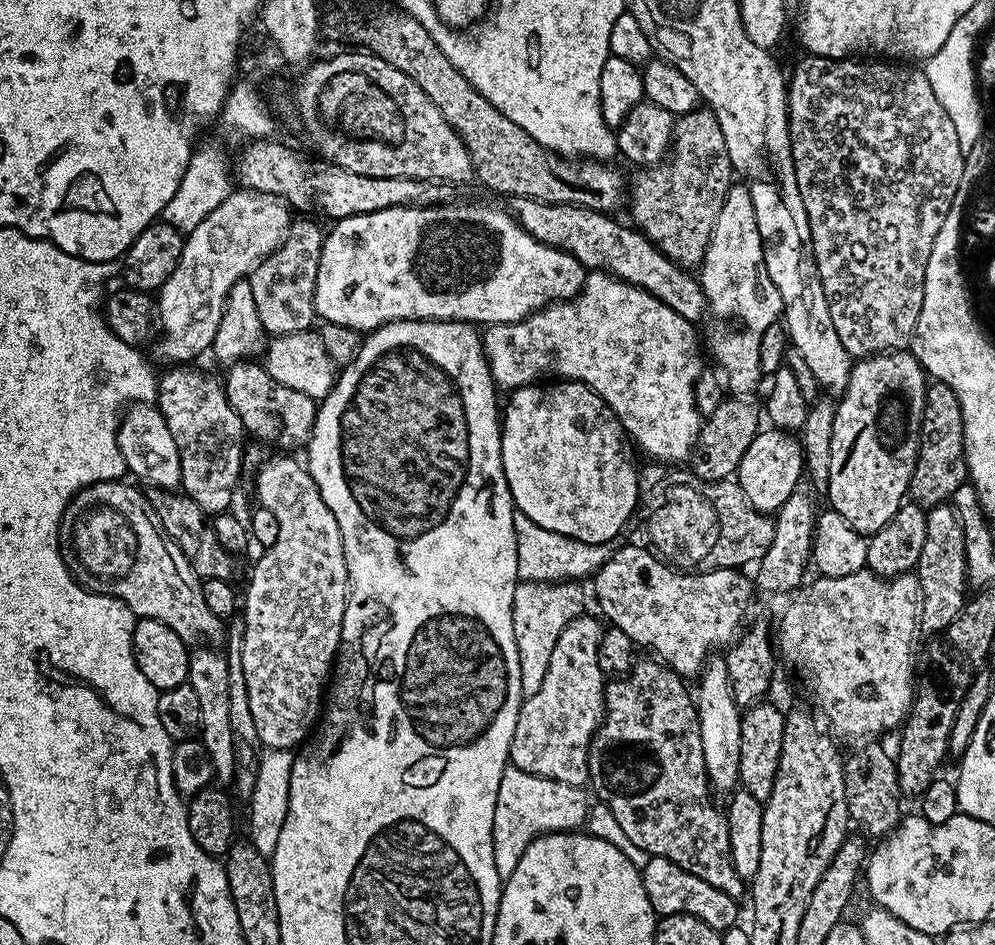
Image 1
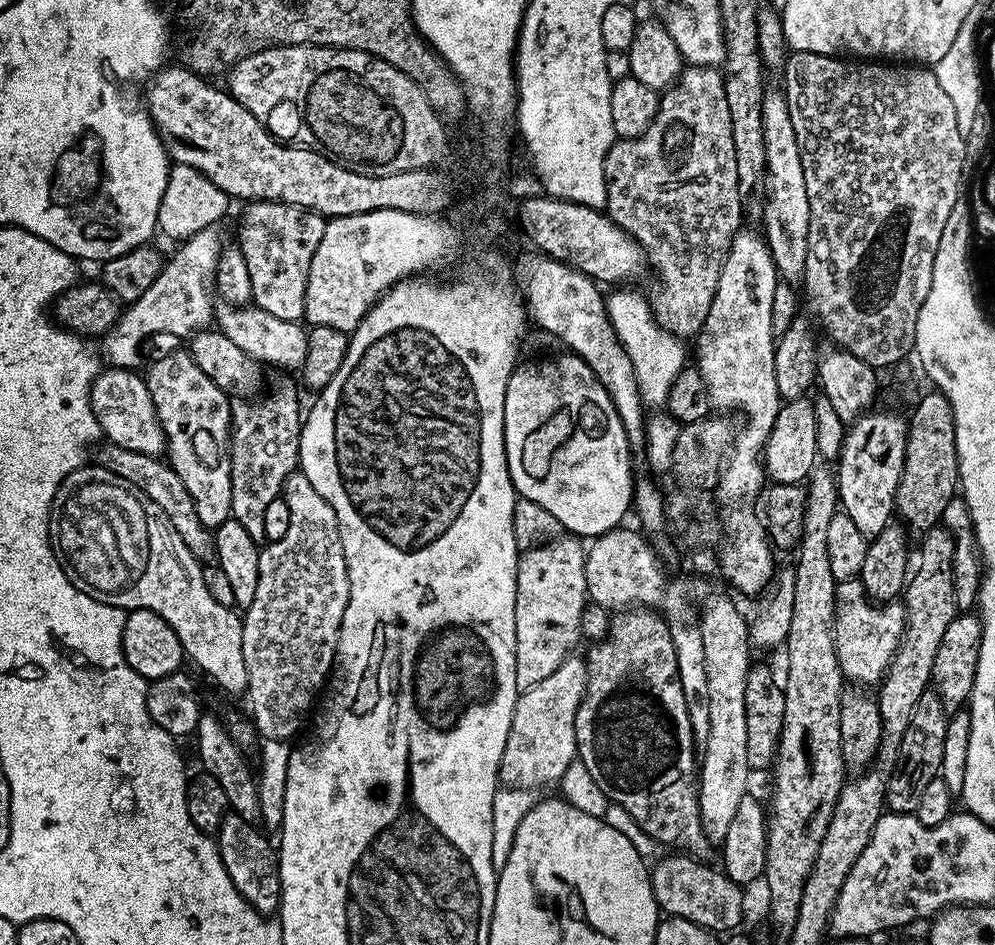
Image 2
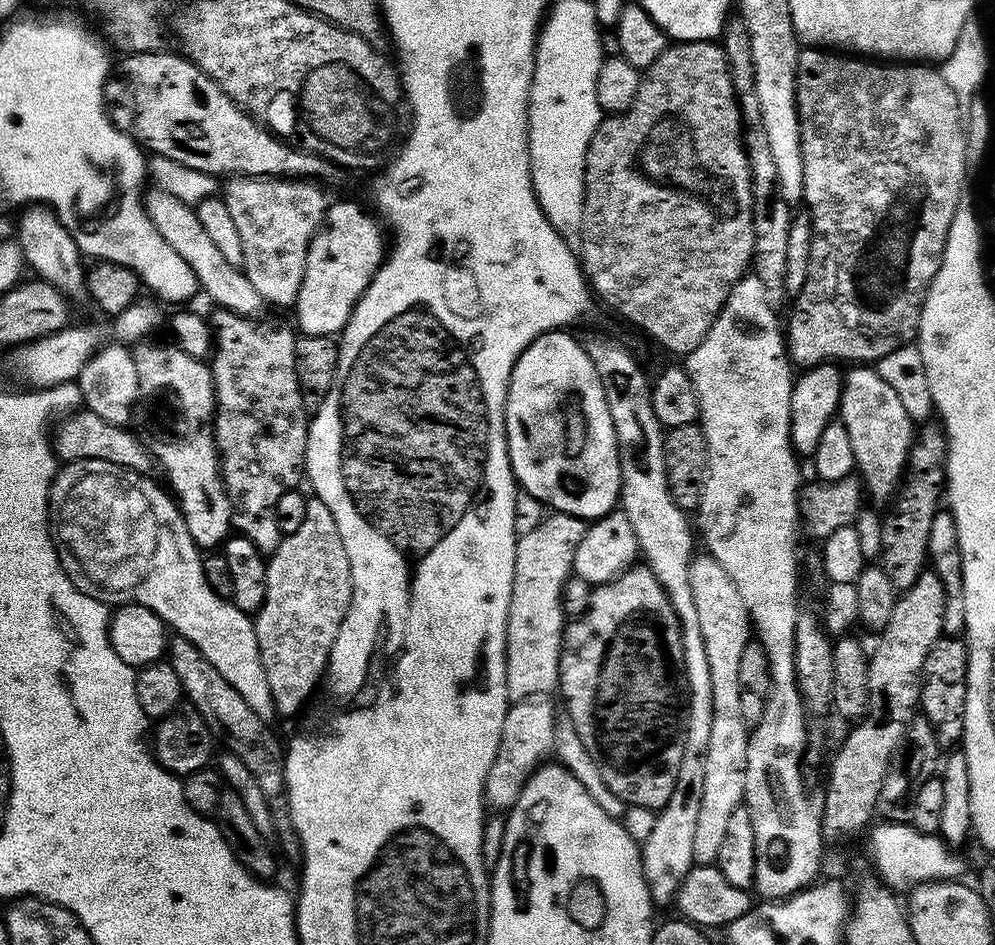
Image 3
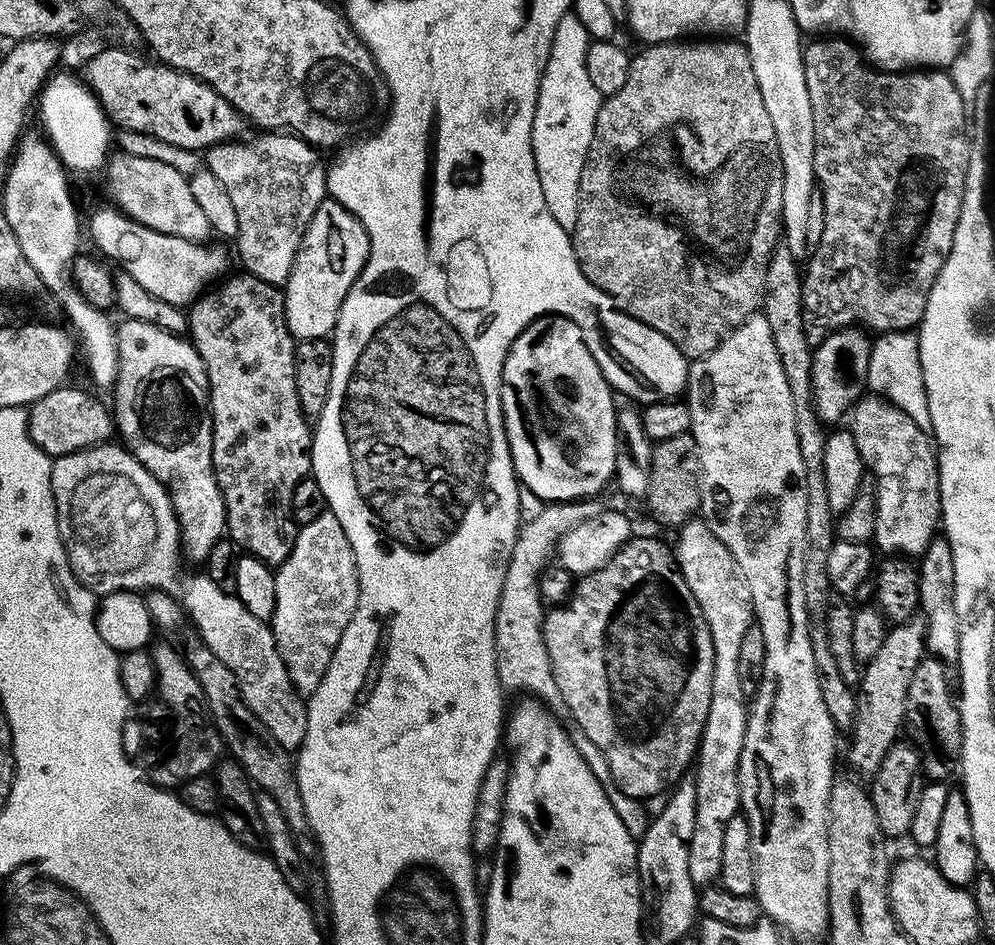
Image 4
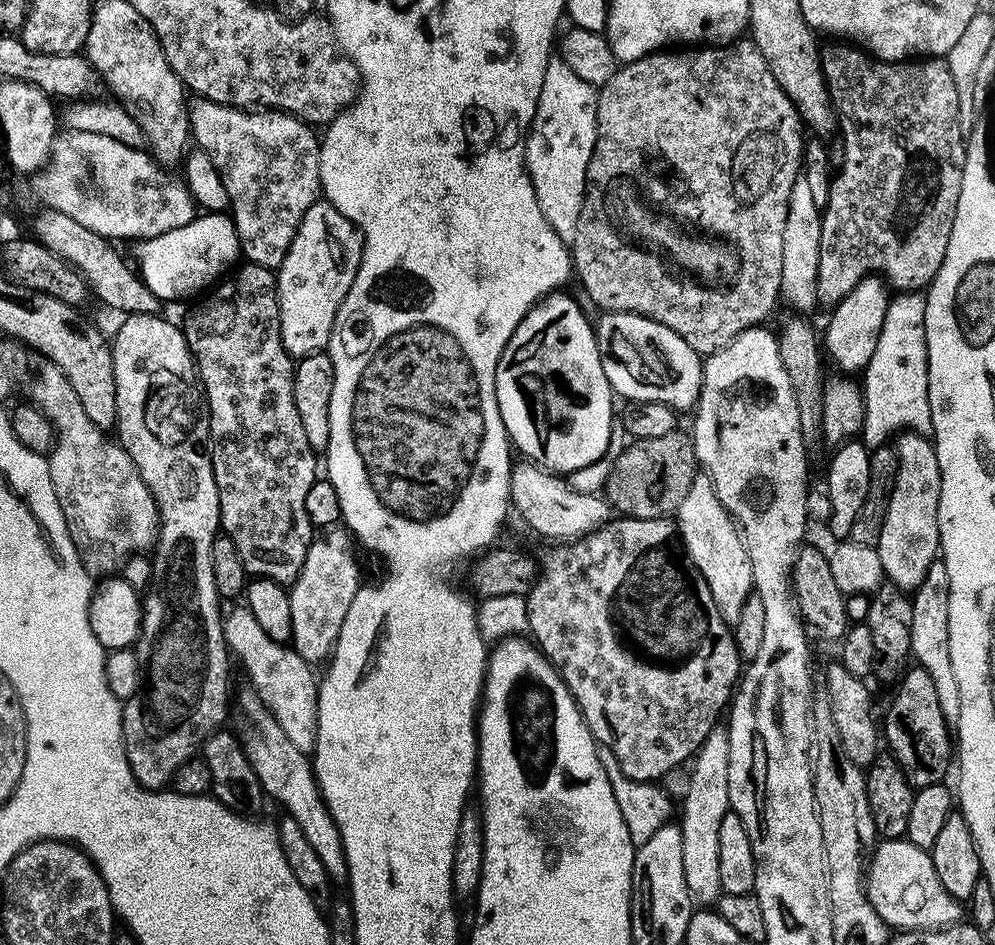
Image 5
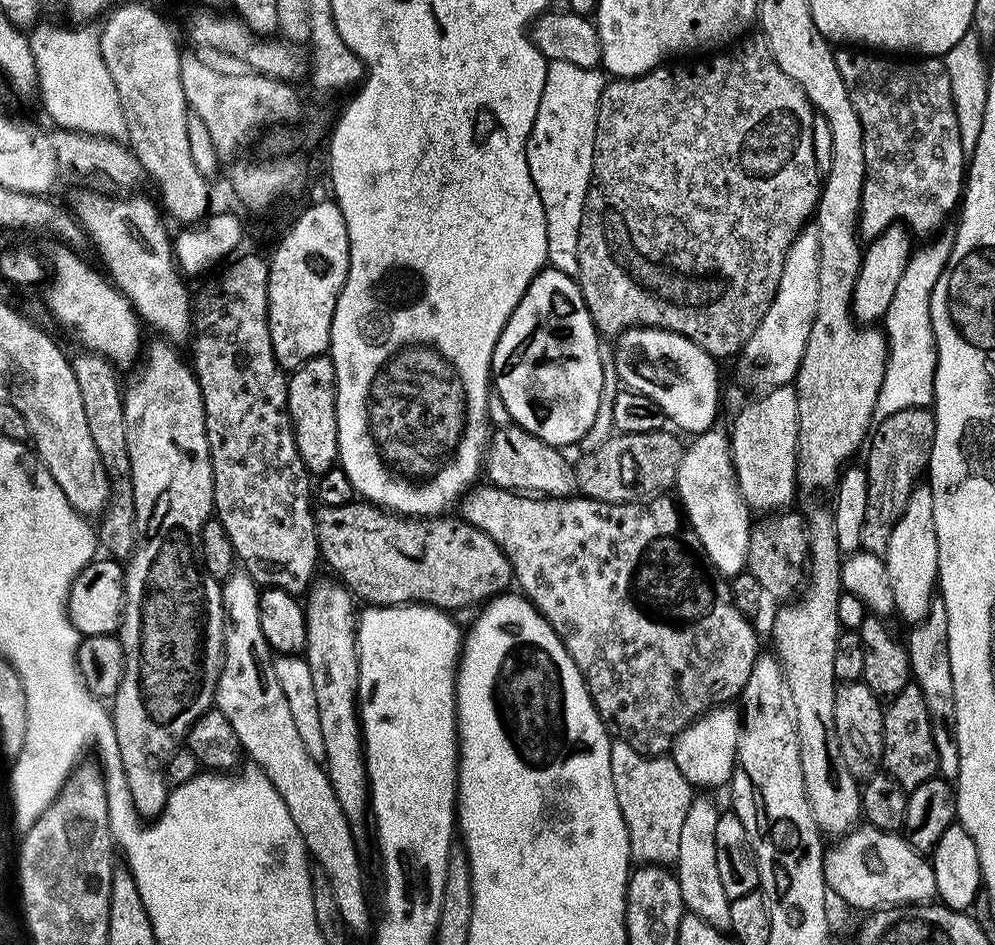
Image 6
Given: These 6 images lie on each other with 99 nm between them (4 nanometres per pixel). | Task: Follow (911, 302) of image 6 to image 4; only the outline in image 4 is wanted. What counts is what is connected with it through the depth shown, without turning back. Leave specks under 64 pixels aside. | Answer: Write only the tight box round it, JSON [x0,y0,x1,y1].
[867,331,931,429]

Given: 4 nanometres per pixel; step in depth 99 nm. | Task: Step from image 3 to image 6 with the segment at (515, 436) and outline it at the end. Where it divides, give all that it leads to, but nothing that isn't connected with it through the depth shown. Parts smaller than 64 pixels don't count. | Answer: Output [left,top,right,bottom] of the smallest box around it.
[490,266,604,448]

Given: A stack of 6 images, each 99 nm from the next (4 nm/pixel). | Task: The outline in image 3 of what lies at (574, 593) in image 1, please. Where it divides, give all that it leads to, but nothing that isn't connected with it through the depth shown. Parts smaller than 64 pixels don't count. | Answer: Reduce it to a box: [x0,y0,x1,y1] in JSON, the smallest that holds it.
[506,513,587,703]

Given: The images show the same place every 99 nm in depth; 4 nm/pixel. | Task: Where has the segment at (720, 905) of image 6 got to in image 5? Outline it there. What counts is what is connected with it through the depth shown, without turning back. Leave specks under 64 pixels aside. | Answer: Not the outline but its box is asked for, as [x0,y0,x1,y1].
[678,726,730,906]

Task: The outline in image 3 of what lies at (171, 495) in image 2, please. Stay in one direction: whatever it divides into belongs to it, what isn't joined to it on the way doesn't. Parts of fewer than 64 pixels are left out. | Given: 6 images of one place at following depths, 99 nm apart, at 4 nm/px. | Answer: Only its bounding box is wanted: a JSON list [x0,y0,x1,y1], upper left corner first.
[51,410,154,473]

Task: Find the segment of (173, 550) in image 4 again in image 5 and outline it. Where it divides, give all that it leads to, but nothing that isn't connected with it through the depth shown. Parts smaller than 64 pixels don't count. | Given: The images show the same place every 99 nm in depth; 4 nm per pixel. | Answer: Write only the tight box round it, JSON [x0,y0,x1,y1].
[30,366,158,574]

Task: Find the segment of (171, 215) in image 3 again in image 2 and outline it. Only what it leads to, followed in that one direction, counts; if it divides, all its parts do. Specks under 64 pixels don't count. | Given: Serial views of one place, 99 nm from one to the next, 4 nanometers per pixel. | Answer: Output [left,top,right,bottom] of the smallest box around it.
[214,303,308,370]

